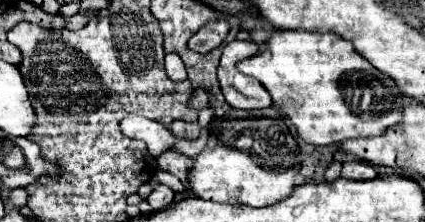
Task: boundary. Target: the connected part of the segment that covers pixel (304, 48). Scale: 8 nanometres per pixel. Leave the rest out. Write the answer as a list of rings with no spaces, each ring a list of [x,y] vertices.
[[[283,30],[271,36],[267,44],[261,46],[261,52],[253,58],[239,62],[237,66],[243,74],[257,78],[273,98],[277,106],[297,128],[299,136],[313,146],[331,146],[341,144],[351,138],[379,136],[387,128],[401,122],[401,110],[405,108],[407,98],[401,94],[397,84],[367,60],[363,60],[349,40],[339,38],[337,34],[319,34],[305,30]]]

